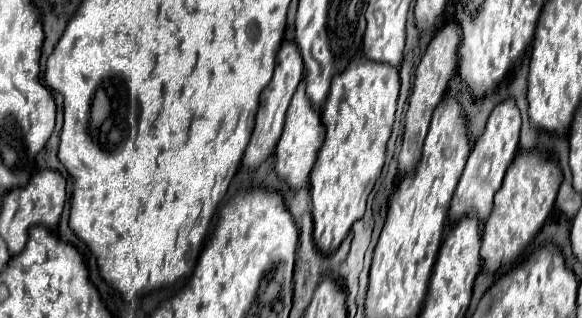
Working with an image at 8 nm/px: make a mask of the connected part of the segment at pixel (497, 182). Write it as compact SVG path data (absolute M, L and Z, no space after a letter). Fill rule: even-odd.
M513 98L503 100L501 104L497 104L487 120L487 126L483 130L483 134L477 138L469 160L465 164L465 170L459 178L459 184L455 188L453 200L451 200L451 208L449 208L449 220L455 224L463 214L467 214L469 210L475 210L479 220L485 222L491 214L493 208L493 196L495 192L501 188L503 176L507 166L513 162L517 148L519 148L519 128L521 128L521 116L519 110L515 106Z

